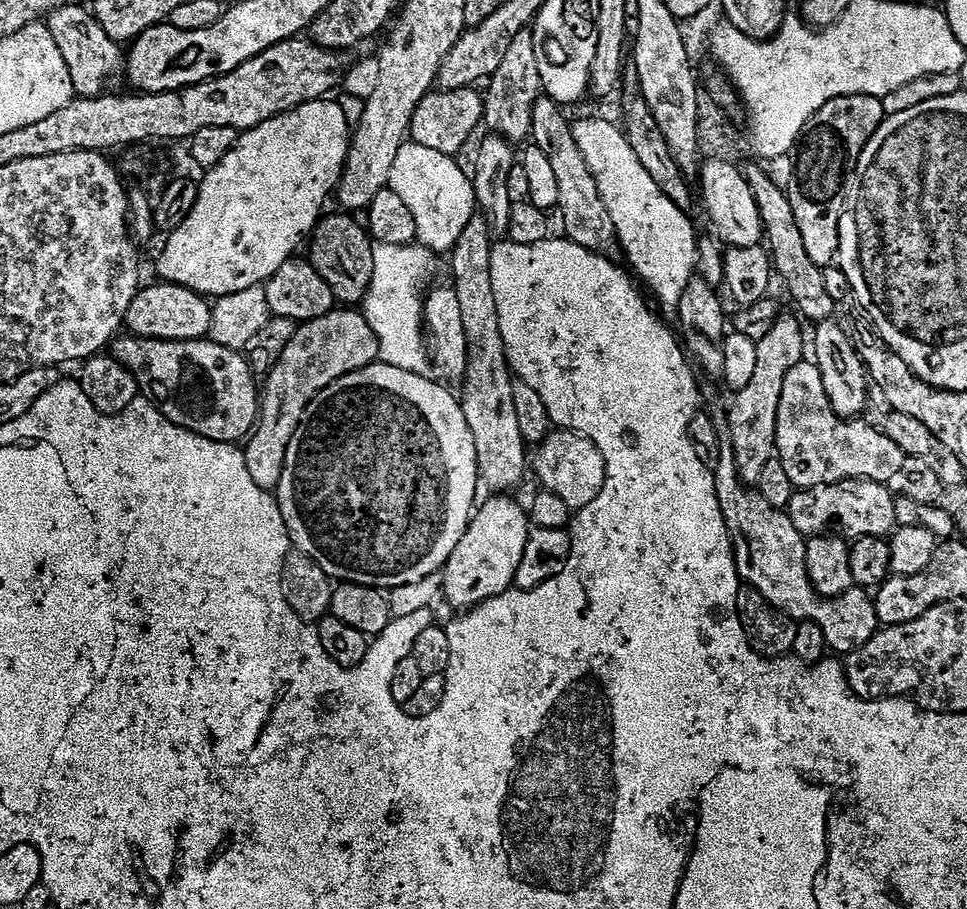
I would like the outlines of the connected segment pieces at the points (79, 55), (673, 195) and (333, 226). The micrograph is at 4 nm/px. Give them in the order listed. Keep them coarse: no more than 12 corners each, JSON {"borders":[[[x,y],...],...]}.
{"borders":[[[79,3],[46,18],[76,96],[105,95],[122,48]],[[638,70],[622,73],[622,131],[658,190],[691,213],[678,170],[642,94]],[[353,215],[316,223],[308,261],[341,305],[373,277],[375,245]]]}

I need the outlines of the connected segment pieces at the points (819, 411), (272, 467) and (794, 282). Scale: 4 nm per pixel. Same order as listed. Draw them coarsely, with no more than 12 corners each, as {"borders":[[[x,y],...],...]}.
{"borders":[[[820,367],[782,382],[776,450],[793,489],[888,484],[906,455],[879,427],[855,432]],[[363,311],[303,321],[262,384],[243,449],[282,482],[306,406],[379,360]],[[746,168],[767,243],[795,311],[831,320],[838,303],[824,269],[800,245],[788,193],[759,168]]]}

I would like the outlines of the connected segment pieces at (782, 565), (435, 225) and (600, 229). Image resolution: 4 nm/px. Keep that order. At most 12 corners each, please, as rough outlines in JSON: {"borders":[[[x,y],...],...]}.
{"borders":[[[727,411],[716,493],[747,587],[833,653],[869,644],[875,599],[853,586],[825,598],[787,511],[740,479]],[[405,141],[389,188],[449,253],[476,215],[453,156]],[[555,100],[534,102],[531,143],[558,178],[563,235],[618,248],[614,218]]]}

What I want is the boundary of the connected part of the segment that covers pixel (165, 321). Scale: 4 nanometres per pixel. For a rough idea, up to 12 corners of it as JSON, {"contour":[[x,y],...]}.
{"contour":[[181,284],[141,287],[126,328],[147,340],[203,340],[212,304]]}

